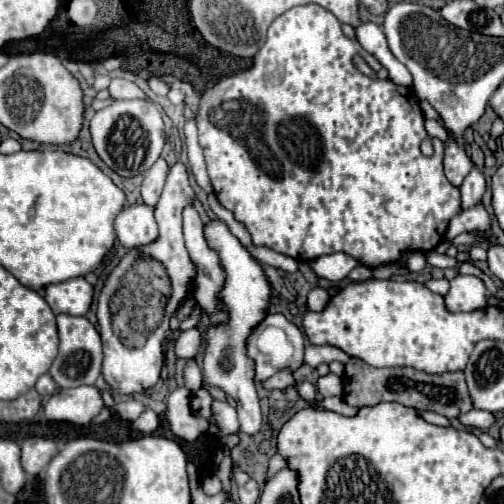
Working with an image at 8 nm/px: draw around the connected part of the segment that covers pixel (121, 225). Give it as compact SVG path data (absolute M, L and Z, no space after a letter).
M126 205L122 207L120 215L114 219L114 229L118 241L126 247L140 247L158 237L158 227L154 219L154 209L148 205Z

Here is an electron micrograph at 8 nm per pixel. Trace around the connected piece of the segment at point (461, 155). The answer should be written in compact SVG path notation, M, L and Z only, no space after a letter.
M448 139L446 141L446 155L444 155L444 175L446 175L446 179L454 187L460 187L464 177L470 173L472 167L474 165L468 159L468 155L464 153L464 149L454 139Z

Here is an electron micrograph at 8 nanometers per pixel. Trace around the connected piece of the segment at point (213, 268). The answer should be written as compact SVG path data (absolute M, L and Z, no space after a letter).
M194 207L184 209L184 241L190 259L198 269L194 299L204 309L210 323L224 323L224 311L216 307L216 295L220 295L220 287L224 287L224 267L220 267L216 251L208 247L208 241L204 239L204 223Z

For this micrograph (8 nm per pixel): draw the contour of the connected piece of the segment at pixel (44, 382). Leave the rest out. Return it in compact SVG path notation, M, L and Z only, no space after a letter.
M42 375L42 377L36 381L36 391L38 391L44 399L48 399L48 397L56 391L56 383L54 383L54 379L52 379L50 375Z

